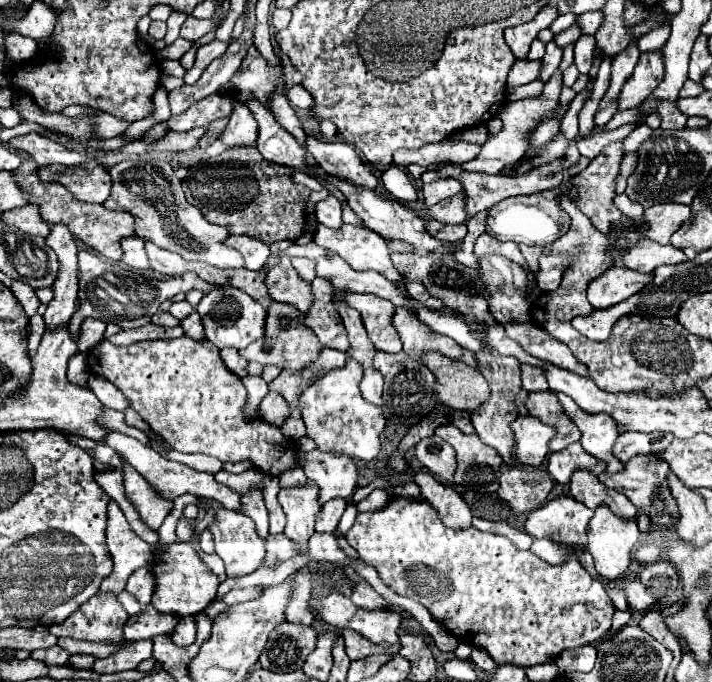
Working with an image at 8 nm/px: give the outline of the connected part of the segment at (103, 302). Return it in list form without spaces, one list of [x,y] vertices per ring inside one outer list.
[[[79,252],[79,298],[81,298],[81,306],[79,312],[73,314],[71,322],[69,322],[69,334],[75,340],[81,322],[91,316],[91,318],[101,318],[103,322],[115,322],[121,328],[139,328],[143,324],[149,324],[151,318],[155,316],[155,312],[159,310],[159,304],[165,300],[171,300],[175,294],[179,292],[189,292],[189,290],[201,290],[203,294],[211,292],[213,288],[219,288],[215,284],[209,284],[205,280],[201,280],[197,274],[181,274],[177,278],[165,278],[165,280],[157,280],[157,278],[145,278],[141,274],[135,272],[123,272],[119,270],[119,264],[93,254],[93,252]]]

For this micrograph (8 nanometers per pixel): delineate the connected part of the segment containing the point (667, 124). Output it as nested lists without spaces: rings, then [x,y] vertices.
[[[663,102],[663,106],[659,106],[659,110],[655,110],[655,114],[661,116],[661,128],[685,128],[687,116],[683,116],[683,112],[679,112],[677,102]]]

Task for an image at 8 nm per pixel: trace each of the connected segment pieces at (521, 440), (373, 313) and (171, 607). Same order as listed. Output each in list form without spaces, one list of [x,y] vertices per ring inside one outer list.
[[[525,416],[525,418],[517,418],[511,424],[511,430],[515,434],[513,458],[527,466],[541,466],[549,454],[547,442],[555,436],[555,428],[531,416]]]
[[[335,292],[333,304],[339,306],[339,300],[343,300],[347,306],[359,310],[361,320],[367,328],[367,334],[379,352],[401,352],[403,346],[399,342],[395,328],[391,326],[391,316],[393,316],[395,306],[389,300],[379,298],[375,294],[341,296],[341,292]]]
[[[173,542],[173,548],[169,548],[169,554],[165,550],[159,552],[157,556],[159,564],[153,564],[153,574],[155,574],[155,590],[153,592],[151,604],[159,612],[165,614],[175,614],[175,616],[195,616],[203,612],[215,598],[219,580],[215,574],[211,574],[197,552],[193,550],[191,544],[185,542]]]

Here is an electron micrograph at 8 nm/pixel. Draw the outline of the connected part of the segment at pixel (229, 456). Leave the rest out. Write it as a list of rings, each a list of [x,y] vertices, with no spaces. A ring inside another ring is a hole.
[[[181,336],[175,340],[145,340],[131,346],[115,346],[109,340],[99,342],[89,356],[89,366],[93,374],[107,378],[119,392],[129,400],[129,406],[149,424],[149,428],[159,434],[173,450],[185,454],[207,454],[219,458],[221,462],[241,462],[251,460],[253,466],[265,474],[281,476],[285,470],[293,470],[297,466],[297,444],[287,440],[277,426],[271,426],[263,420],[247,422],[243,416],[243,406],[247,400],[245,386],[239,376],[229,372],[219,356],[215,344],[207,340],[191,340],[189,336]]]

